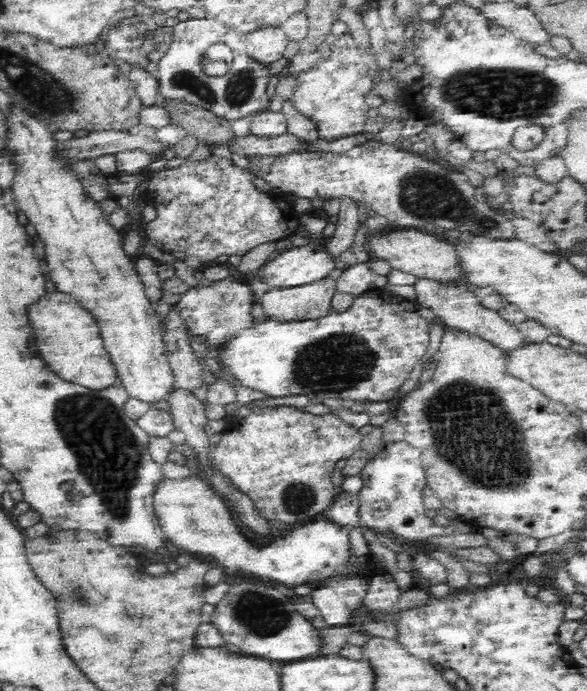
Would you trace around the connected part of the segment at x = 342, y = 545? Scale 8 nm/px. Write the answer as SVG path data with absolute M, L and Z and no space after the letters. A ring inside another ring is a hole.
M190 475L188 478L180 478L180 480L171 480L170 478L162 478L156 484L156 488L154 490L154 500L152 501L154 514L156 515L157 521L159 522L159 526L164 531L164 534L168 541L171 541L173 544L175 544L179 549L182 549L182 552L184 554L194 557L200 557L200 558L206 558L207 560L213 560L216 563L216 566L219 566L220 568L224 570L229 570L231 572L242 572L242 570L246 570L246 572L250 572L253 576L264 576L264 578L274 578L274 580L278 580L278 582L282 582L282 584L285 584L286 586L294 586L294 584L308 584L308 582L316 582L320 581L324 586L322 588L318 588L318 590L314 590L314 592L311 593L312 596L312 602L320 608L320 612L322 613L323 618L325 619L326 624L328 626L344 626L344 624L349 624L350 622L354 622L354 620L348 620L350 616L352 616L352 608L356 608L358 604L363 604L364 602L360 602L360 600L363 600L364 595L367 591L367 580L370 578L372 574L374 574L378 569L388 569L386 567L380 566L378 562L375 562L375 568L374 570L370 570L370 574L368 574L368 578L366 580L356 580L356 578L342 578L342 576L345 576L346 573L348 573L348 576L350 573L355 573L354 570L352 572L346 572L346 568L354 568L350 567L350 564L346 564L346 560L350 560L350 548L349 548L349 534L351 529L349 527L345 526L338 526L337 524L334 524L331 520L328 520L326 517L319 517L316 521L309 522L305 525L296 525L300 526L300 528L296 528L296 530L292 530L292 532L288 532L284 538L276 538L276 540L271 540L270 542L266 544L260 544L260 546L256 546L256 543L252 544L252 542L248 542L246 540L246 536L240 532L240 528L238 525L236 525L234 521L234 517L232 517L230 510L228 509L228 506L222 498L216 496L216 493L211 488L210 484L206 482L206 480L202 479L201 476L192 476Z

